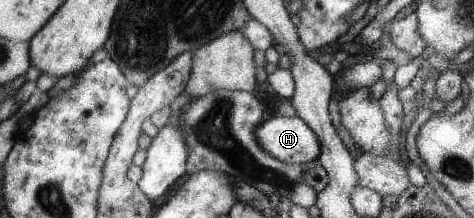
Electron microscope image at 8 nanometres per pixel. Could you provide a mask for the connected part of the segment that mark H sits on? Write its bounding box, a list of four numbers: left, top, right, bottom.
[255,114,320,164]

